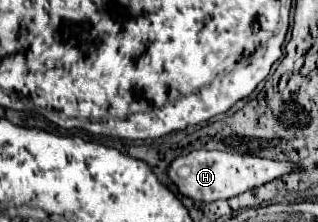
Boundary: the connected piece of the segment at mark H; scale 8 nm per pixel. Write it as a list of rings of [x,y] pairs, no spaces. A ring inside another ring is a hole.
[[[194,150],[186,156],[176,158],[168,168],[168,176],[178,186],[178,190],[184,196],[190,196],[192,200],[202,200],[202,202],[214,202],[220,198],[238,196],[246,190],[252,190],[270,180],[282,178],[290,172],[302,172],[302,168],[294,162],[276,162],[276,160],[268,160],[268,158],[230,154],[230,152],[218,152],[218,150],[212,150],[212,152]]]

